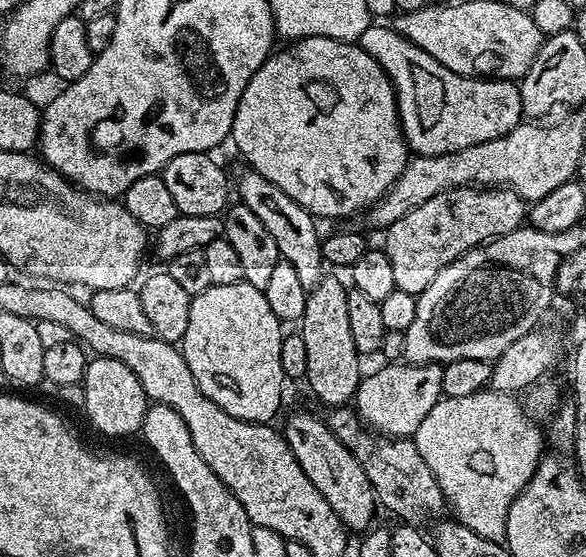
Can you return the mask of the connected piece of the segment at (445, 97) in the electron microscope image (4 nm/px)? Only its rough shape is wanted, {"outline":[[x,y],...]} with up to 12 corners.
{"outline":[[390,25],[356,42],[394,86],[414,155],[523,122],[517,82],[452,73]]}

